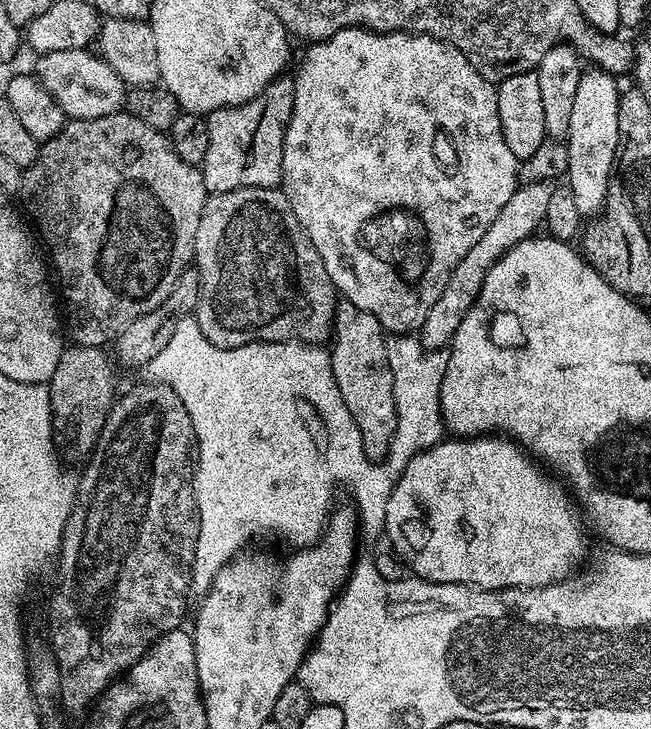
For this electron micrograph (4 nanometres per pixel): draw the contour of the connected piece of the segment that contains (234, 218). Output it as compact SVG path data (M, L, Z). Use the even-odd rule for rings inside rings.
M279 187L275 188L243 188L233 192L217 192L209 195L206 206L202 210L202 222L198 222L198 234L194 242L194 267L200 275L200 297L194 313L202 334L214 346L219 348L237 348L247 344L282 344L299 342L320 346L331 337L334 326L334 314L338 303L338 293L330 274L326 274L326 266L318 254L318 250L310 242L304 227L298 222L294 210L290 206L288 196Z

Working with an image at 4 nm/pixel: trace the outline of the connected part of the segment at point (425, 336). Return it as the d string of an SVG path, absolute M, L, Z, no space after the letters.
M543 180L529 184L521 183L516 192L510 194L506 206L502 206L502 210L498 210L498 218L494 218L494 222L490 222L486 234L482 234L482 238L478 238L473 249L466 254L466 258L462 258L462 262L458 262L458 266L454 266L454 270L446 282L446 290L442 290L438 302L434 302L434 306L430 308L430 314L426 314L426 322L418 329L419 338L425 348L444 350L451 345L458 326L462 326L462 318L466 318L466 314L470 314L470 306L474 306L474 302L482 290L482 282L486 282L486 276L490 274L490 270L498 262L498 258L502 258L510 249L518 246L518 242L527 240L529 236L537 235L541 231L552 190L553 185L549 181Z

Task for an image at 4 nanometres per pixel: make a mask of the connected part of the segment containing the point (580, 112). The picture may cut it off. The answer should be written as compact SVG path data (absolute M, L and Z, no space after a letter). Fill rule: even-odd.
M585 71L578 82L578 94L574 94L574 107L570 110L570 130L566 137L566 186L574 194L580 215L584 218L595 217L603 209L608 185L614 179L616 154L620 151L618 102L622 91L621 85L616 85L619 84L617 77L611 76L608 72L591 71Z

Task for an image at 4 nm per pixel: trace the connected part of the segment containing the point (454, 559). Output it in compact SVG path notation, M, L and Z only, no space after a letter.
M489 434L487 436L473 436L471 438L445 438L439 444L435 444L432 448L427 448L425 452L419 452L414 459L406 466L406 470L398 478L398 482L394 486L394 490L390 494L390 502L386 506L386 522L384 523L384 532L390 543L391 551L395 552L405 565L410 569L413 577L421 580L429 580L432 584L471 584L473 588L485 588L487 592L496 592L499 588L545 588L551 584L559 584L571 577L572 560L580 560L584 556L584 551L588 548L588 540L584 537L584 528L586 532L586 524L582 519L582 513L573 497L570 495L569 489L565 487L559 479L553 478L533 457L529 456L517 441L511 438L505 438L500 434Z

